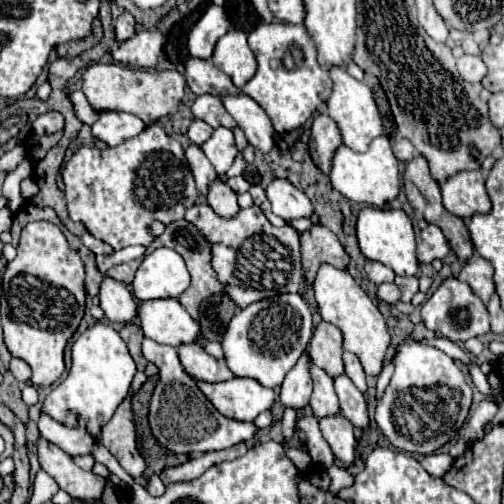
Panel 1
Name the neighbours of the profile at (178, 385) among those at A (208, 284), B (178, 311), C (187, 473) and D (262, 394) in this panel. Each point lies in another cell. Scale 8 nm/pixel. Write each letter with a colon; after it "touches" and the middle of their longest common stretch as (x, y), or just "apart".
A: apart
B: touches (159, 342)
C: touches (220, 449)
D: touches (217, 409)

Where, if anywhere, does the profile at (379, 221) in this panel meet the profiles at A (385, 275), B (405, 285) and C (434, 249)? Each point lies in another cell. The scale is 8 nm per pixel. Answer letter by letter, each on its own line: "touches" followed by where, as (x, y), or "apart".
A: touches (383, 265)
B: touches (405, 276)
C: touches (416, 246)

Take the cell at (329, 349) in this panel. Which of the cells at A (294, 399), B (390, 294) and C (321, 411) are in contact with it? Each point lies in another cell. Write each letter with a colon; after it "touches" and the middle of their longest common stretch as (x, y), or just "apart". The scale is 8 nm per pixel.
A: touches (309, 355)
B: apart
C: touches (322, 369)

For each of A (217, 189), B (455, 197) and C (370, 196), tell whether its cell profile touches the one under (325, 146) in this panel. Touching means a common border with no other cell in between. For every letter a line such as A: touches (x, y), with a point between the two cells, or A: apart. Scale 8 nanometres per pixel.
A: apart
B: apart
C: touches (332, 158)

